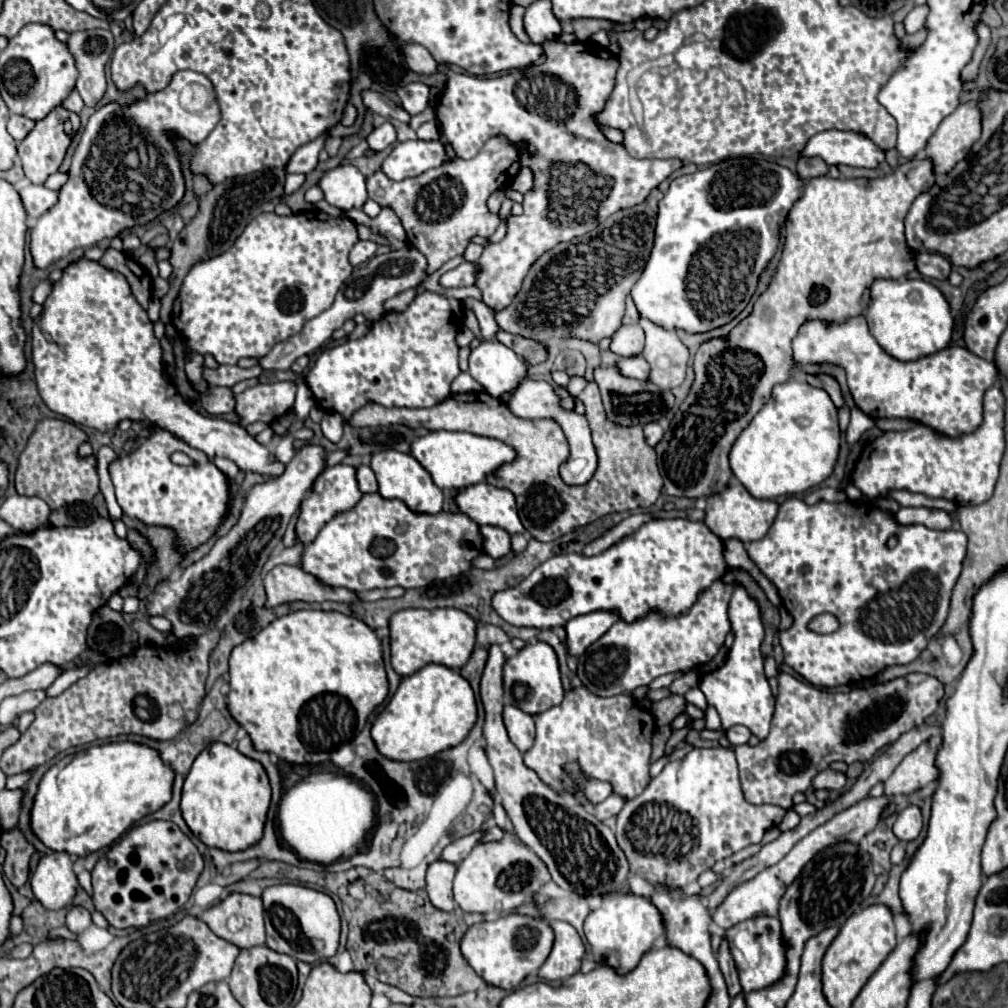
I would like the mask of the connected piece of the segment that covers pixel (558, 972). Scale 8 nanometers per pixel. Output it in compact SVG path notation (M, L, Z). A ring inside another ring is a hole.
M550 920L550 926L556 934L556 940L548 960L540 966L538 976L542 980L564 980L580 970L586 950L578 932L568 922Z

